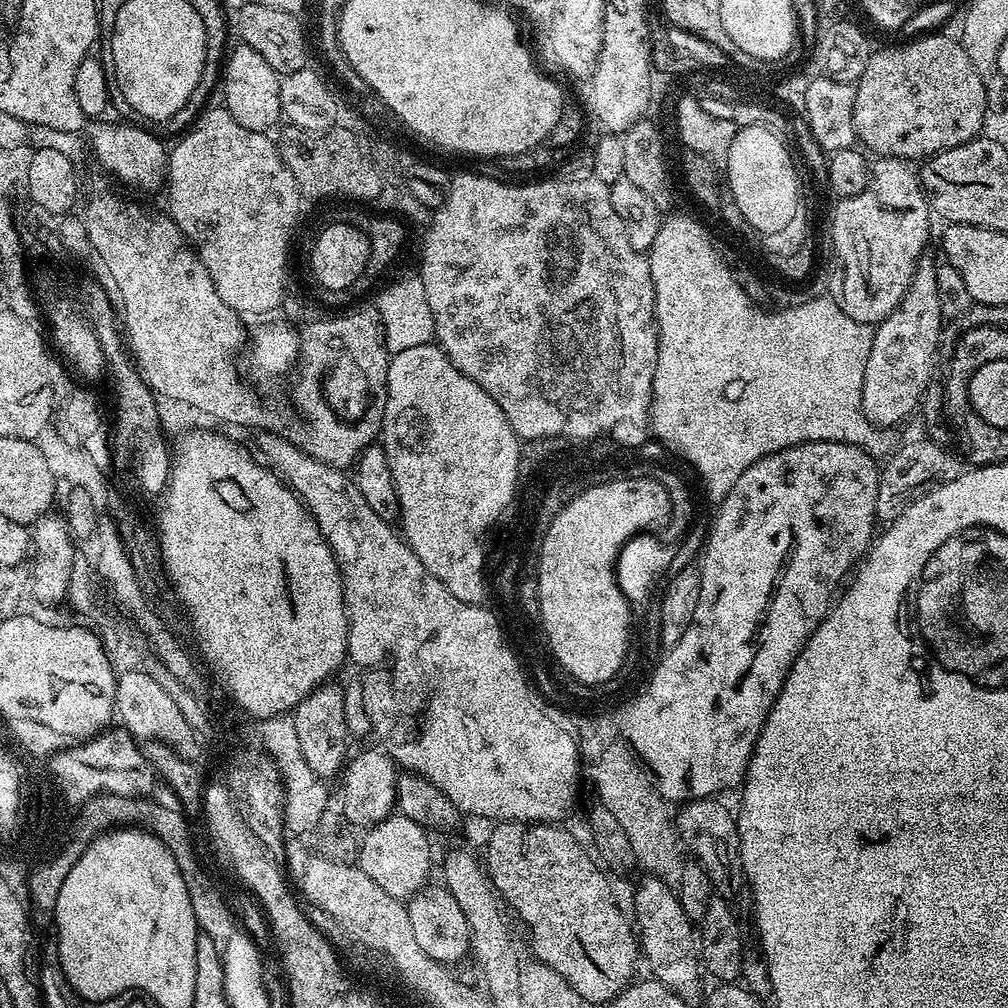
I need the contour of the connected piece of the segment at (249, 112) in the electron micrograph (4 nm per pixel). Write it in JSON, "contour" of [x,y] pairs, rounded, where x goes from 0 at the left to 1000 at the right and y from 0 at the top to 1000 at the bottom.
{"contour":[[[238,42],[235,48],[225,53],[220,63],[220,91],[222,87],[221,106],[236,121],[236,125],[244,125],[244,129],[265,132],[274,122],[279,122],[278,108],[278,72],[274,71],[248,45]]]}

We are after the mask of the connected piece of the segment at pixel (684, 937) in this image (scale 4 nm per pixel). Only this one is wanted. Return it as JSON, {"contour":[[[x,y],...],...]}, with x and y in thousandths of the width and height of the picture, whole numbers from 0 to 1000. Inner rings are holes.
{"contour":[[[640,868],[640,873],[631,881],[627,889],[627,897],[631,900],[629,919],[633,924],[633,937],[637,941],[637,952],[643,955],[646,971],[657,974],[673,990],[677,990],[685,998],[695,995],[700,979],[694,973],[696,953],[692,943],[692,925],[688,914],[677,903],[675,891],[670,880],[648,868]]]}

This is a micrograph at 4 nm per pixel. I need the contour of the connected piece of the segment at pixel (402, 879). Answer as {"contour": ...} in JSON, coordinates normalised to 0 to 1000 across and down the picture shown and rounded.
{"contour":[[[390,808],[373,820],[366,820],[361,837],[355,841],[355,859],[371,871],[383,887],[404,894],[426,876],[425,864],[429,861],[429,845],[425,842],[426,826],[415,815],[398,808]]]}

